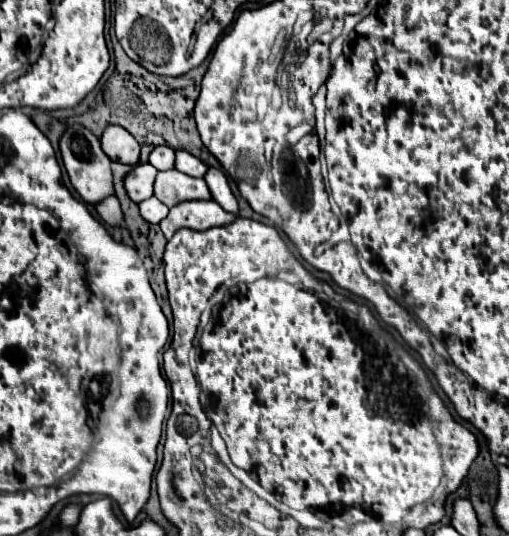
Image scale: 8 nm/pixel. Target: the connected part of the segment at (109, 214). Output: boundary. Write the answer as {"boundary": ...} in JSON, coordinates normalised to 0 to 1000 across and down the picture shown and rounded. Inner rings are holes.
{"boundary":[[[218,362],[210,369],[202,369],[194,381],[187,381],[191,399],[210,414],[210,418],[242,418],[242,399],[238,399],[238,384],[234,373]]]}

